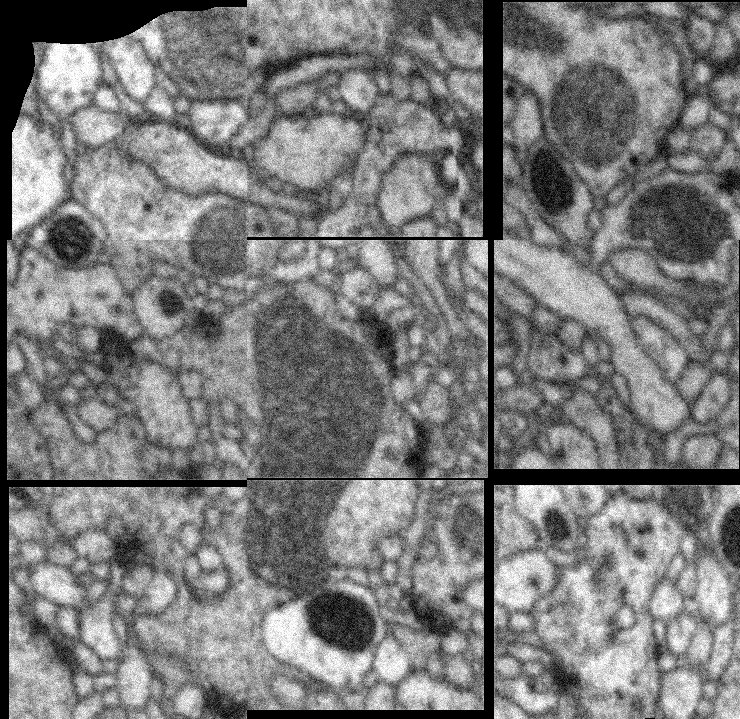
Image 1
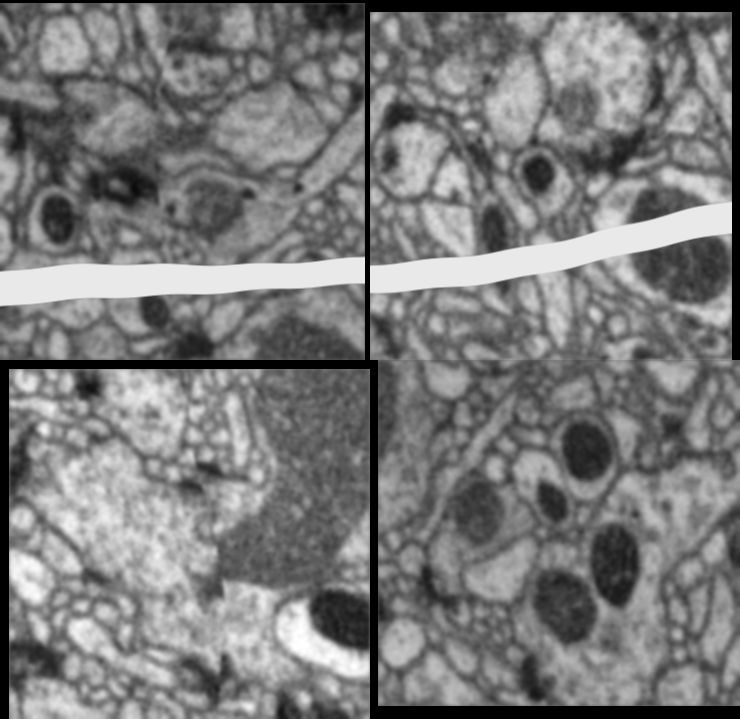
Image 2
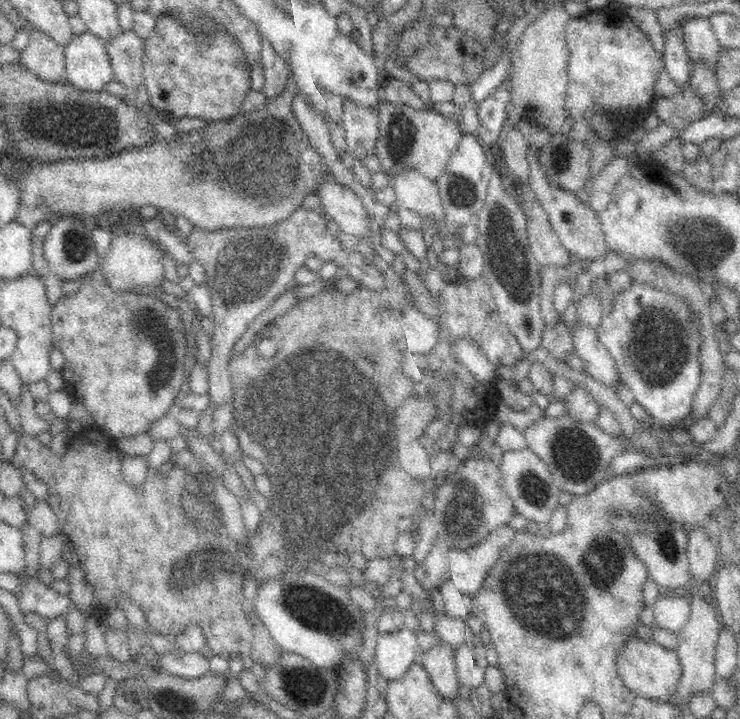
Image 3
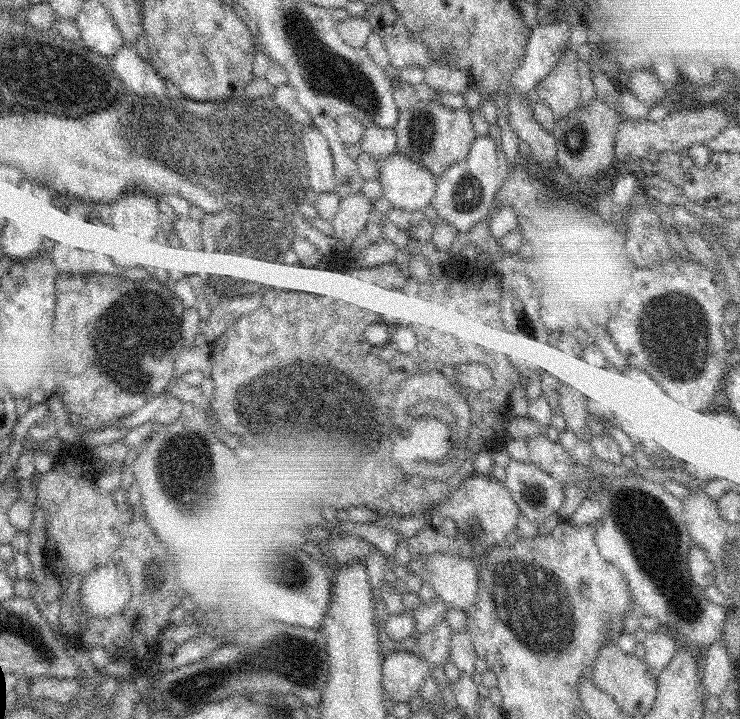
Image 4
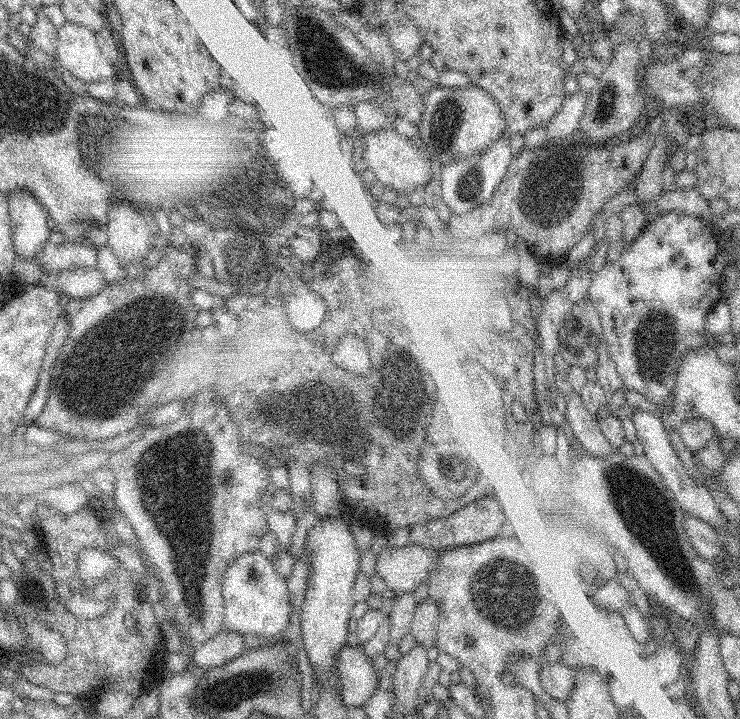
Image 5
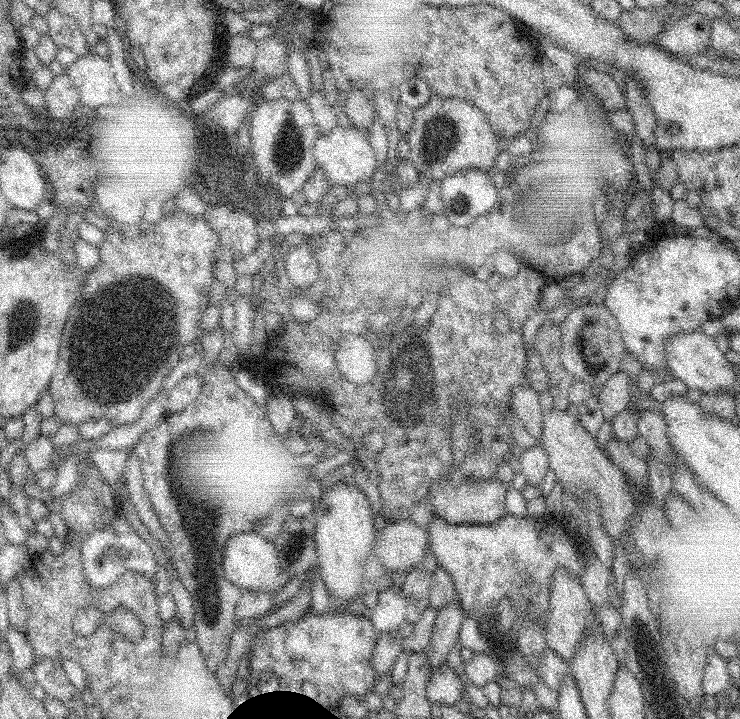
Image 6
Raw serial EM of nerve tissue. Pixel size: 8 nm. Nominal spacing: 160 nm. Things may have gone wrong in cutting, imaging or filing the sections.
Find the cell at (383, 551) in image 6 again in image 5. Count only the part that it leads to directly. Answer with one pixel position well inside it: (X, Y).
(407, 567)

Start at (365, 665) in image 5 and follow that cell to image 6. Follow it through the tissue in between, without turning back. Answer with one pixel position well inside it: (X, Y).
(331, 648)

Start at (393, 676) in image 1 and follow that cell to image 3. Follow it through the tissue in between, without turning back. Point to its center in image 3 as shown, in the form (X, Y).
(397, 653)

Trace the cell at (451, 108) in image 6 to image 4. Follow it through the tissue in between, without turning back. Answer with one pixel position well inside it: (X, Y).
(438, 137)

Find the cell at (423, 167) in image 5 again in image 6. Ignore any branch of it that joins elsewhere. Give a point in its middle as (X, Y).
(345, 156)

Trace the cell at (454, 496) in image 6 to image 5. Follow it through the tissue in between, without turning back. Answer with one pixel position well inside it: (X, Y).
(478, 522)

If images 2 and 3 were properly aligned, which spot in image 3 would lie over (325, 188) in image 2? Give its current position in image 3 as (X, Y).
(336, 219)

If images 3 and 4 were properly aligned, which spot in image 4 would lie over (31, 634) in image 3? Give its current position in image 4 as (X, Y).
(15, 645)

